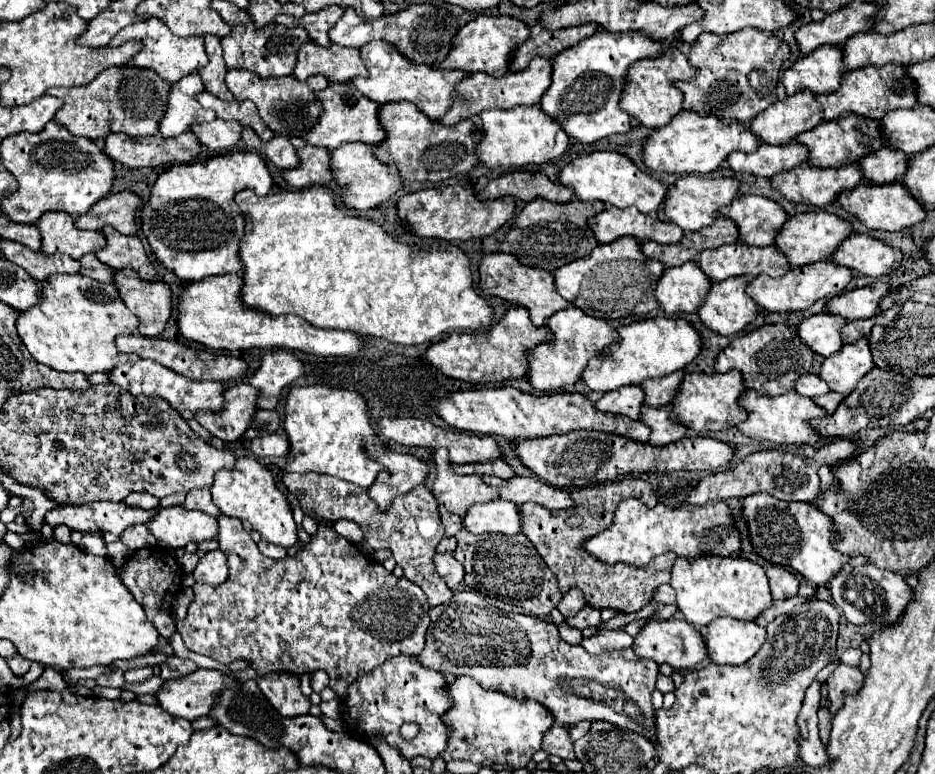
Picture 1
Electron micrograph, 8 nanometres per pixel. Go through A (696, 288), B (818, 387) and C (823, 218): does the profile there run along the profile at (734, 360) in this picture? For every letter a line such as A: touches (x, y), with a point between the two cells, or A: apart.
A: apart
B: touches (798, 378)
C: apart

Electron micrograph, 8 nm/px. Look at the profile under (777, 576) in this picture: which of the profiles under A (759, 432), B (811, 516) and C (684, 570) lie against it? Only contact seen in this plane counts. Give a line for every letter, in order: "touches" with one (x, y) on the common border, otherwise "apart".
A: apart
B: touches (788, 569)
C: touches (768, 584)

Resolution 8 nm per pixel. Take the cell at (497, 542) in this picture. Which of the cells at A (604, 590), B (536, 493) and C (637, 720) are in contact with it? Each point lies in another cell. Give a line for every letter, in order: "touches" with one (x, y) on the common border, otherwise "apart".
A: touches (543, 560)
B: apart
C: touches (538, 616)

